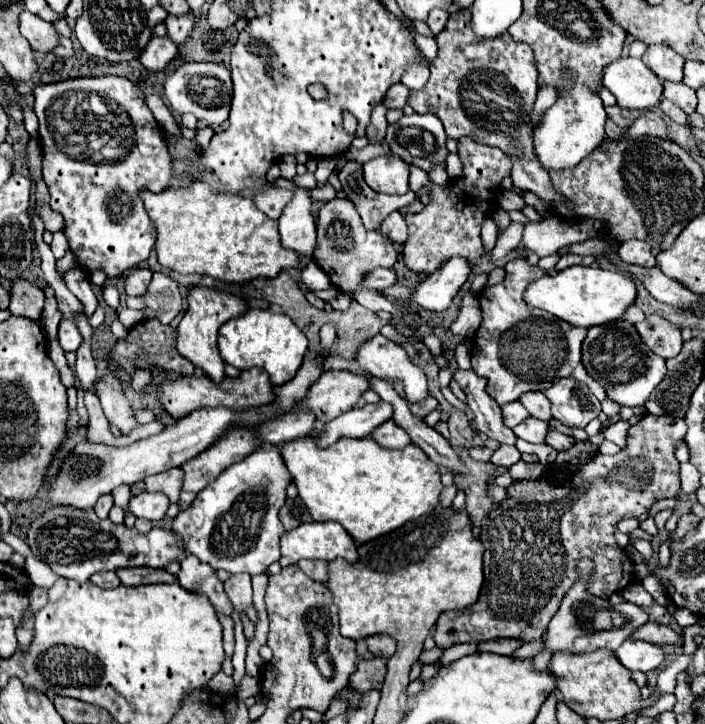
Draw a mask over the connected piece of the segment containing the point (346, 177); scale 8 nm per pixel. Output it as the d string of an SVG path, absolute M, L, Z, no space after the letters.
M346 163L338 177L340 177L346 197L354 203L364 225L370 231L376 231L390 213L400 211L404 205L410 205L416 199L414 191L408 191L406 195L394 195L394 197L372 191L368 187L368 183L364 181L362 165L358 165L358 163Z

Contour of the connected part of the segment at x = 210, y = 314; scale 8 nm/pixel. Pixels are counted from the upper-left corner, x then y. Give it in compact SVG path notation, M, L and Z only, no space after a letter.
M192 287L188 293L188 311L184 313L180 325L178 325L178 339L176 339L176 349L192 361L196 367L200 367L214 383L220 383L226 373L224 373L224 359L220 359L220 351L216 345L216 335L222 323L230 321L232 317L242 315L248 309L242 299L234 299L234 295L218 295L218 291L210 291L210 287Z

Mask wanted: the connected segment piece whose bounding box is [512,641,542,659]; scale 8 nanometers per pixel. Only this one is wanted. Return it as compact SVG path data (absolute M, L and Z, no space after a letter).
M540 641L524 643L516 653L512 653L512 657L516 657L516 659L530 659L530 655L534 655L534 651L538 651L538 647L542 647Z

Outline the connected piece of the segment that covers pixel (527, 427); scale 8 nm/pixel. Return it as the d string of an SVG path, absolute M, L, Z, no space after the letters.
M528 417L526 421L522 421L518 427L514 427L516 437L530 441L530 443L544 443L544 437L548 433L548 423L536 417Z

